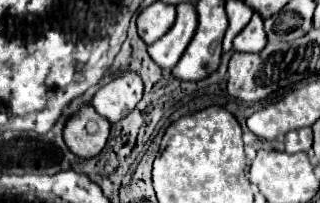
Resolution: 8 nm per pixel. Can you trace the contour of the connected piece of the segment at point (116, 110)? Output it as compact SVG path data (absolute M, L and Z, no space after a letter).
M123 71L111 83L103 85L95 93L91 103L99 115L107 117L111 123L117 123L135 109L141 97L143 97L141 77L133 71Z

